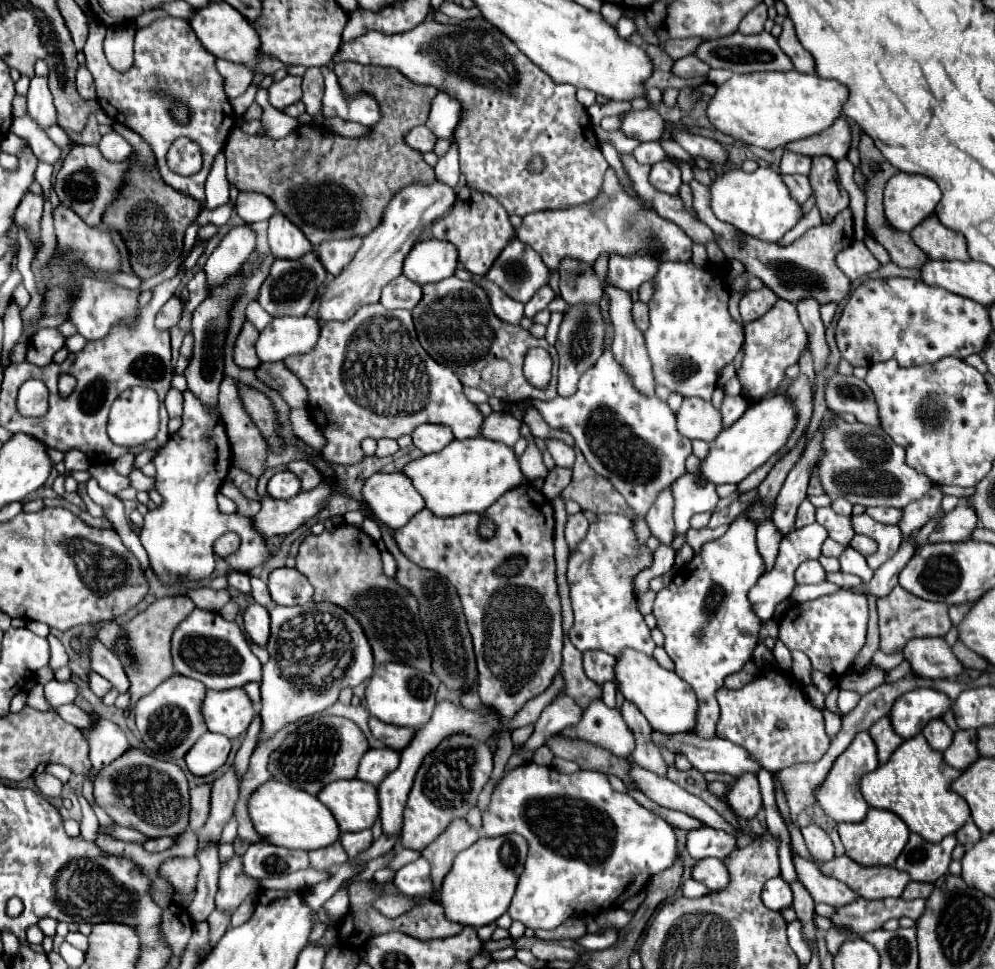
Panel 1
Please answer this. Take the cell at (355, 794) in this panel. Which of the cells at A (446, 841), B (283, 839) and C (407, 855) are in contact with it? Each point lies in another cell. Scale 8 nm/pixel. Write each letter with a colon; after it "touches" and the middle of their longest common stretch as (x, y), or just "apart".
A: apart
B: touches (331, 812)
C: apart

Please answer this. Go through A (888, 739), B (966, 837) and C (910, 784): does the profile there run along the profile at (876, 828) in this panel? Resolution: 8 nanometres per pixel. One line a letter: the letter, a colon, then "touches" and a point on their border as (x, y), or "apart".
A: apart
B: apart
C: touches (894, 813)

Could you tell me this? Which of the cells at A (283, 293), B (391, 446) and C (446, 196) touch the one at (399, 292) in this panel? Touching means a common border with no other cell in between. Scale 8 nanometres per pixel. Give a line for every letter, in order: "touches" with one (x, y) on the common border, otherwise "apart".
A: apart
B: apart
C: touches (386, 284)

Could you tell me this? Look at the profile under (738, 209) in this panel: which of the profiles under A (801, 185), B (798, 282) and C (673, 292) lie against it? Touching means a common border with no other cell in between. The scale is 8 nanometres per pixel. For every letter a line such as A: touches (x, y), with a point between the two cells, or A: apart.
A: touches (789, 191)
B: touches (734, 226)
C: apart

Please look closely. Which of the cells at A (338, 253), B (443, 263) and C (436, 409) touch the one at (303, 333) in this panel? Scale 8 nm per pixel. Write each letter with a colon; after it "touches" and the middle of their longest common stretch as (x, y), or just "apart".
A: apart
B: apart
C: touches (306, 351)

